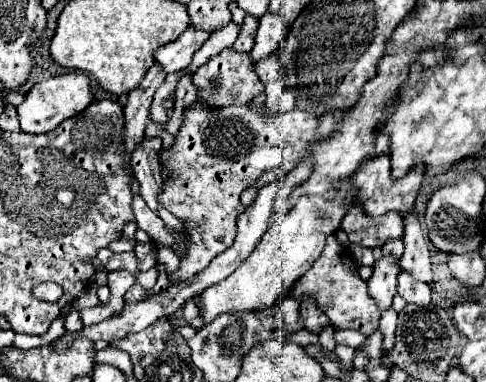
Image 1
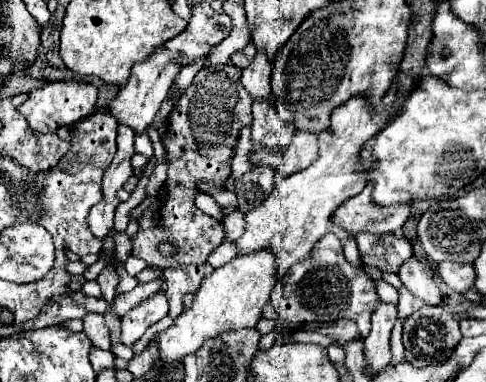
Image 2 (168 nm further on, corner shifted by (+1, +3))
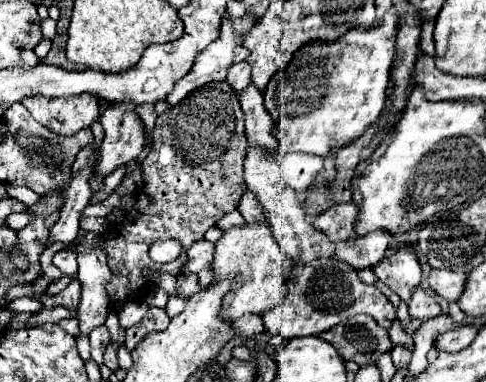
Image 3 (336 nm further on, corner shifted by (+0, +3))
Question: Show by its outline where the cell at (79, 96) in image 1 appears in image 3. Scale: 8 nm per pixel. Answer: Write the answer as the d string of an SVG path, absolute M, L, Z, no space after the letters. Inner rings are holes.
M89 92L67 98L29 96L21 104L39 124L61 136L73 136L99 118L99 98Z

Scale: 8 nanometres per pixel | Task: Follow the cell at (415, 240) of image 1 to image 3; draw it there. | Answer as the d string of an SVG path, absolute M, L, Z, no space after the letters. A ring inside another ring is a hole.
M417 286L411 292L409 314L415 316L415 318L421 318L421 320L429 320L429 318L435 318L435 316L441 314L441 306L429 290L425 290L423 286Z

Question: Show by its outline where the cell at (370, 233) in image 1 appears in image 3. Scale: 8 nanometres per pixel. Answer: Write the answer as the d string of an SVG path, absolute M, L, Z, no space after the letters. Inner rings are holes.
M391 250L379 264L373 266L373 272L405 302L409 302L411 290L421 282L421 266L407 250Z

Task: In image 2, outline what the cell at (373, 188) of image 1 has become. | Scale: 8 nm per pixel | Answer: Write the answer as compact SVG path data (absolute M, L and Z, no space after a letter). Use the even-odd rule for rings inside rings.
M372 184L346 200L338 212L334 212L334 224L344 228L348 236L356 238L358 232L370 232L376 238L386 234L394 234L404 226L410 216L410 204L396 204L396 206L378 206L372 202Z

